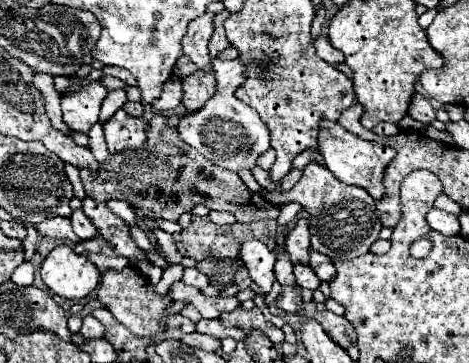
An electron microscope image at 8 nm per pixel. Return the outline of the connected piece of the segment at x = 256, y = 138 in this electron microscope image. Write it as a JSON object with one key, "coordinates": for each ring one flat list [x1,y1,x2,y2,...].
{"coordinates":[[214,61,214,71,218,81,214,95,204,103,202,109,180,117,178,133,216,167,234,173,240,173,242,169,252,171,258,157,270,147,268,127,253,108,234,96,234,91,244,83,244,67,240,61]]}

